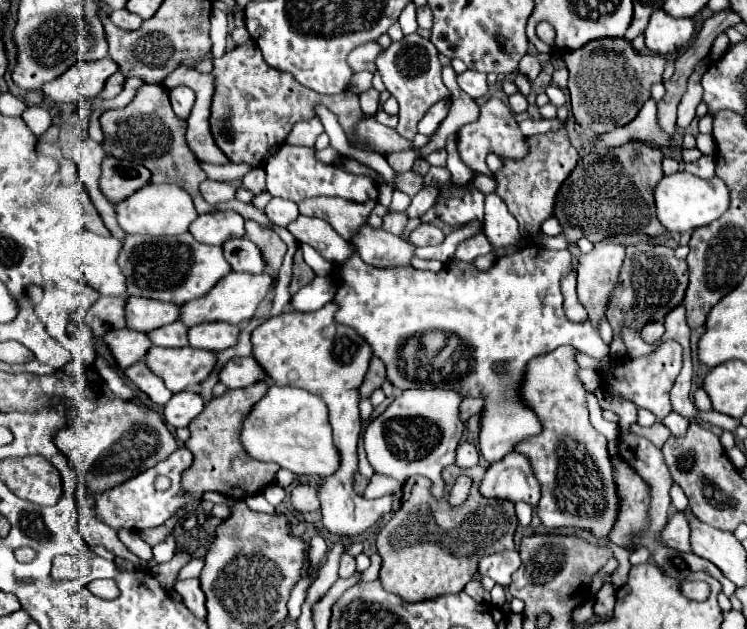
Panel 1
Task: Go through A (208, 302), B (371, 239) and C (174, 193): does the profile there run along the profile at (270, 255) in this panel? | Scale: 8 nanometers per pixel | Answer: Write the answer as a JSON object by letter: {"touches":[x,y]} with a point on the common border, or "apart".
{"A":{"touches":[271,274]},"B":"apart","C":"apart"}

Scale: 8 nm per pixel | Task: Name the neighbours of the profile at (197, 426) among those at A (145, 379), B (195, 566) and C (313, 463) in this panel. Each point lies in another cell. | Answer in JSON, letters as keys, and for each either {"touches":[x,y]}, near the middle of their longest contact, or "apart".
{"A":"apart","B":"apart","C":{"touches":[241,428]}}

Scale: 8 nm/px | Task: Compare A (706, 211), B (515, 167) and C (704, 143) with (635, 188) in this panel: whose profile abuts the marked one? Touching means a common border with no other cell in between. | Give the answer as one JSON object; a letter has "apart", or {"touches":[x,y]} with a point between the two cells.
{"A":{"touches":[655,208]},"B":{"touches":[562,183]},"C":"apart"}

